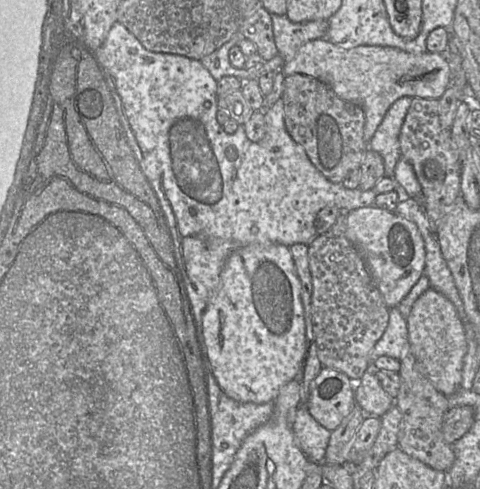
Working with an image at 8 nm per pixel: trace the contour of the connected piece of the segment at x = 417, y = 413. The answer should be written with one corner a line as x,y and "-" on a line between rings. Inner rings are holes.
409,352
400,361
398,371
400,388
394,398
394,405
400,410
402,420
398,432
398,448
431,468
447,472
452,467
455,454
442,432
443,416
449,409
447,397
417,369
414,355

